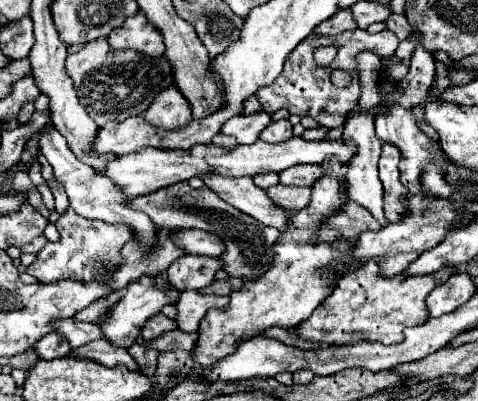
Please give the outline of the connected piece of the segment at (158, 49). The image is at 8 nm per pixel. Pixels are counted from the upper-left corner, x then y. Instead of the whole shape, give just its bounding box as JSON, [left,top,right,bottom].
[107,14,165,56]

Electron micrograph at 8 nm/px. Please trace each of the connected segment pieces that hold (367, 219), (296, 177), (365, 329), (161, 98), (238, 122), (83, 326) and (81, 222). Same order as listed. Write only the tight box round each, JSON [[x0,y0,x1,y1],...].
[[319,200,381,242],[281,166,323,186],[287,260,455,346],[145,86,191,130],[221,112,271,144],[55,318,101,348],[27,210,133,282]]

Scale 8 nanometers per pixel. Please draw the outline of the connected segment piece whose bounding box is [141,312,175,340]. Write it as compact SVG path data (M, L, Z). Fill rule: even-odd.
M155 314L155 316L151 316L149 320L147 320L147 324L143 326L143 330L141 330L141 338L155 338L155 336L159 336L161 332L169 332L169 330L175 330L175 320L171 320L171 318L167 318L165 314Z

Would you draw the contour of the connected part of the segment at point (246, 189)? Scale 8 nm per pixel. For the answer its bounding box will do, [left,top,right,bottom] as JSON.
[201,174,289,230]

